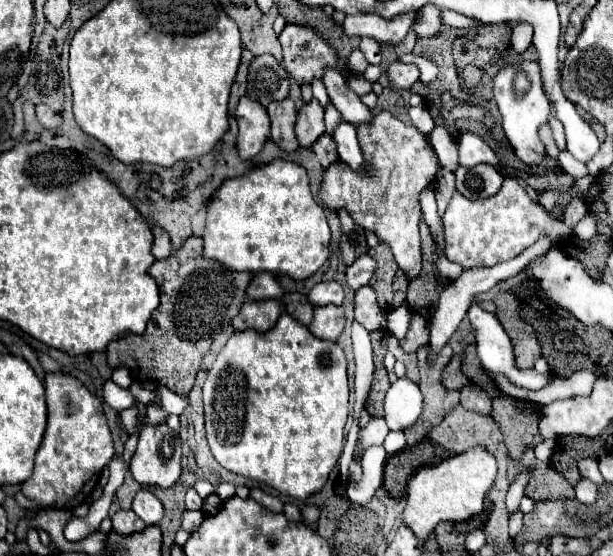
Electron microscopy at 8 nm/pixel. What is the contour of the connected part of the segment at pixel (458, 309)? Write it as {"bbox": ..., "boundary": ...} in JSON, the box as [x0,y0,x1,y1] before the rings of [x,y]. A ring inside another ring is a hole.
{"bbox":[428,239,552,355],"boundary":[[[540,239],[536,245],[528,247],[522,255],[518,255],[516,259],[512,259],[512,261],[508,261],[508,263],[500,263],[500,265],[494,265],[494,267],[488,267],[488,269],[470,269],[470,271],[464,271],[456,281],[452,281],[452,283],[442,291],[440,303],[438,303],[438,307],[436,307],[436,311],[434,311],[432,319],[430,319],[430,343],[428,343],[428,347],[432,349],[430,353],[434,355],[434,353],[436,353],[440,347],[444,347],[444,345],[448,343],[448,339],[456,333],[458,325],[460,325],[462,319],[464,319],[464,313],[468,311],[468,305],[470,305],[472,297],[476,297],[476,295],[480,295],[480,293],[492,289],[498,281],[516,275],[516,273],[518,273],[522,267],[526,267],[526,263],[530,263],[534,257],[544,255],[546,247],[552,247],[552,241]]]}

